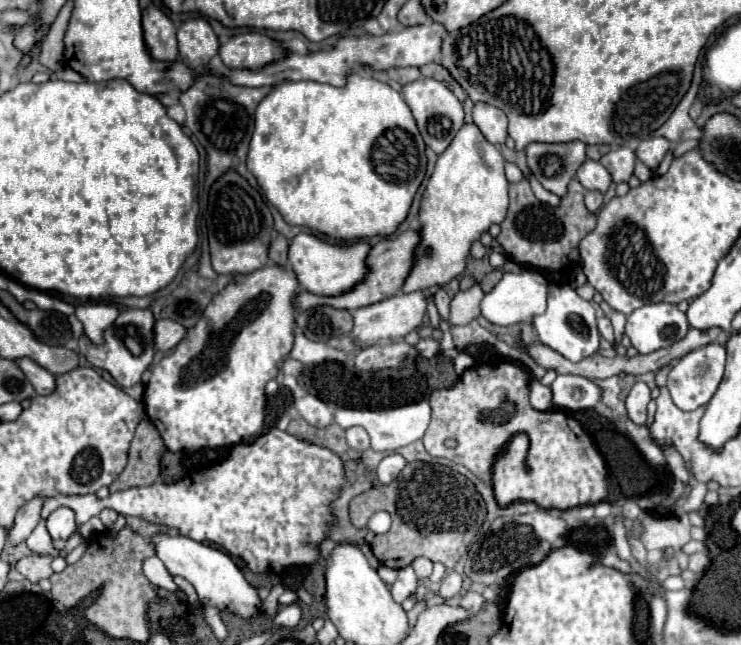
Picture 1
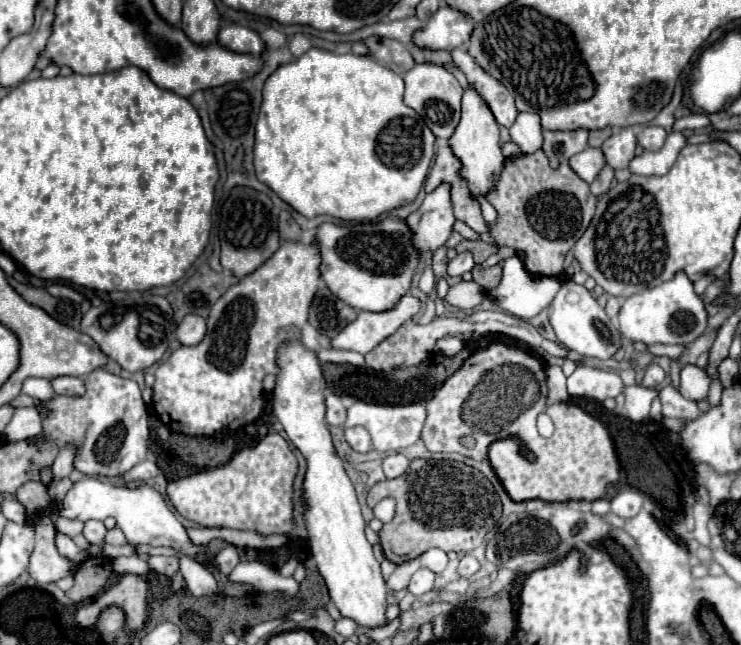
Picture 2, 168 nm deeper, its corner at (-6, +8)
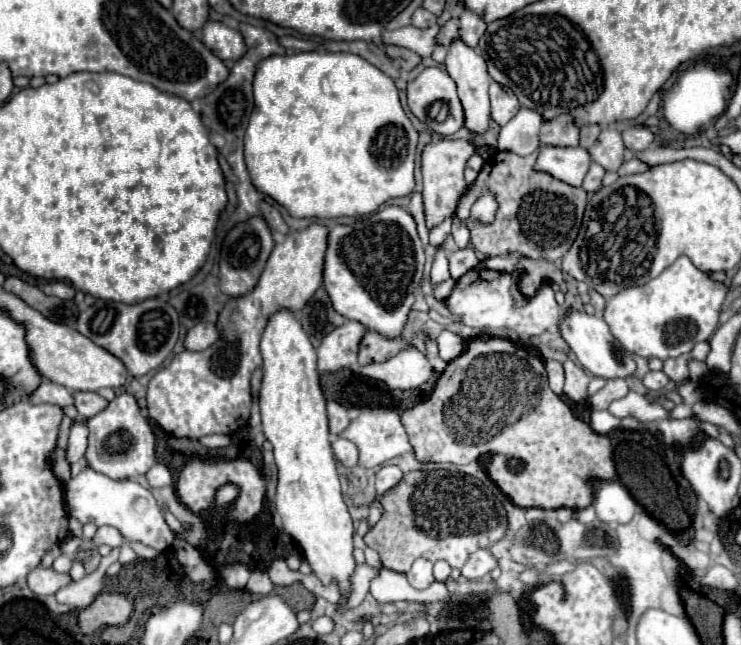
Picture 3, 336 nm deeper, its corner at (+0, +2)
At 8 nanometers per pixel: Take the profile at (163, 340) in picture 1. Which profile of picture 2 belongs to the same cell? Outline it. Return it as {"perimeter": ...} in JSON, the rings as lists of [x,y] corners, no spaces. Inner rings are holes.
{"perimeter":[[[189,314],[177,326],[175,338],[185,346],[195,346],[195,344],[199,344],[203,340],[205,332],[207,332],[207,320],[197,316],[197,314]]]}

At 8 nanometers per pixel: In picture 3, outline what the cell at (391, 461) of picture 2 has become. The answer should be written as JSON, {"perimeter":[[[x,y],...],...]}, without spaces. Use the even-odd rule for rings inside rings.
{"perimeter":[[[385,464],[377,470],[377,482],[375,482],[375,488],[377,488],[377,494],[381,496],[385,490],[393,488],[401,478],[403,478],[403,472],[399,470],[399,466],[393,466],[393,464]]]}

